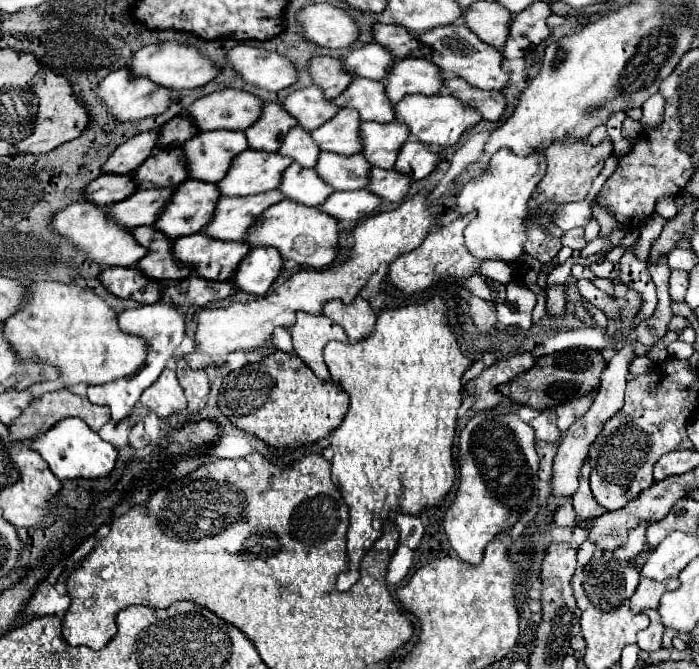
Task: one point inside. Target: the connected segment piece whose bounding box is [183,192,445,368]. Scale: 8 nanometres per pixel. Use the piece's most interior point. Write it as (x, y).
(382, 237)

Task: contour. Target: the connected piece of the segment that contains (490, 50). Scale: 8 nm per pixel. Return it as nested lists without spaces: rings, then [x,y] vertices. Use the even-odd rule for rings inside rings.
[[[463,24],[437,26],[433,30],[419,34],[417,38],[423,46],[431,48],[431,62],[443,74],[463,78],[465,82],[469,82],[471,86],[481,88],[481,90],[501,90],[509,80],[507,72],[501,70],[501,60],[503,60],[501,52],[493,46],[487,46],[485,42],[479,42],[479,38],[475,34],[471,34],[471,30],[467,30],[467,26],[463,26]]]

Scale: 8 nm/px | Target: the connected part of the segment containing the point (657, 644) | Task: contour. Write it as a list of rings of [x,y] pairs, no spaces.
[[[645,610],[645,614],[651,618],[651,624],[643,632],[637,634],[637,644],[645,652],[655,652],[663,646],[663,624],[657,610]]]

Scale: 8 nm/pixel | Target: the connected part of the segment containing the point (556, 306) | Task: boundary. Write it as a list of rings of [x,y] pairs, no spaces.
[[[553,286],[547,292],[547,312],[553,314],[553,316],[559,316],[559,314],[563,314],[563,310],[565,310],[565,292],[563,292],[563,286]]]

